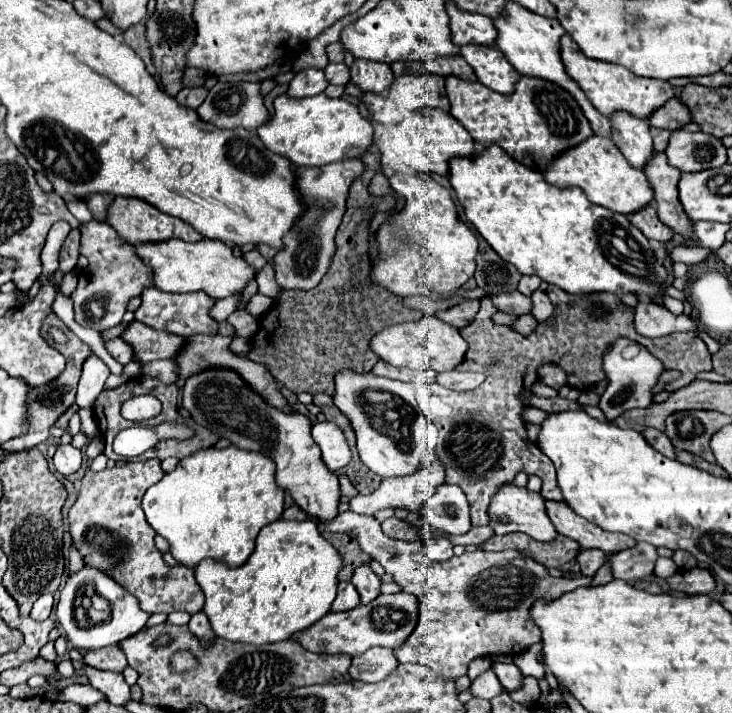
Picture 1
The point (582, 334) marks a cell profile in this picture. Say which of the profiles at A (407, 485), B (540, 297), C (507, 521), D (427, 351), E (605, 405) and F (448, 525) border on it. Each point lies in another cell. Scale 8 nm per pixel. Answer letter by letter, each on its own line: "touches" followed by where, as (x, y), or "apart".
A: touches (443, 468)
B: touches (547, 318)
C: touches (491, 500)
D: touches (467, 346)
E: touches (607, 350)
F: touches (465, 497)

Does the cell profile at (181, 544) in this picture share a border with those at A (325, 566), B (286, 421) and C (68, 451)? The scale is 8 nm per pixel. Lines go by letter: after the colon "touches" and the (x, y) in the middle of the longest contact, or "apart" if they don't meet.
A: touches (247, 558)
B: touches (265, 455)
C: apart

